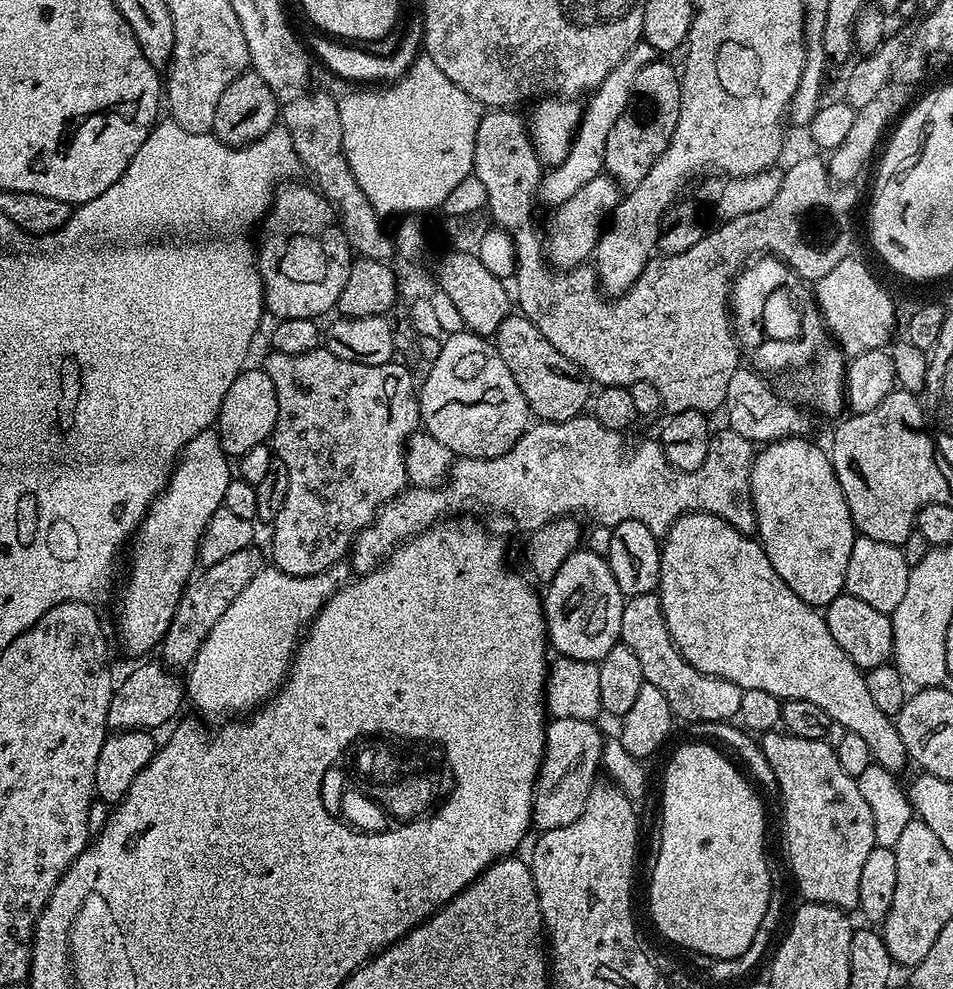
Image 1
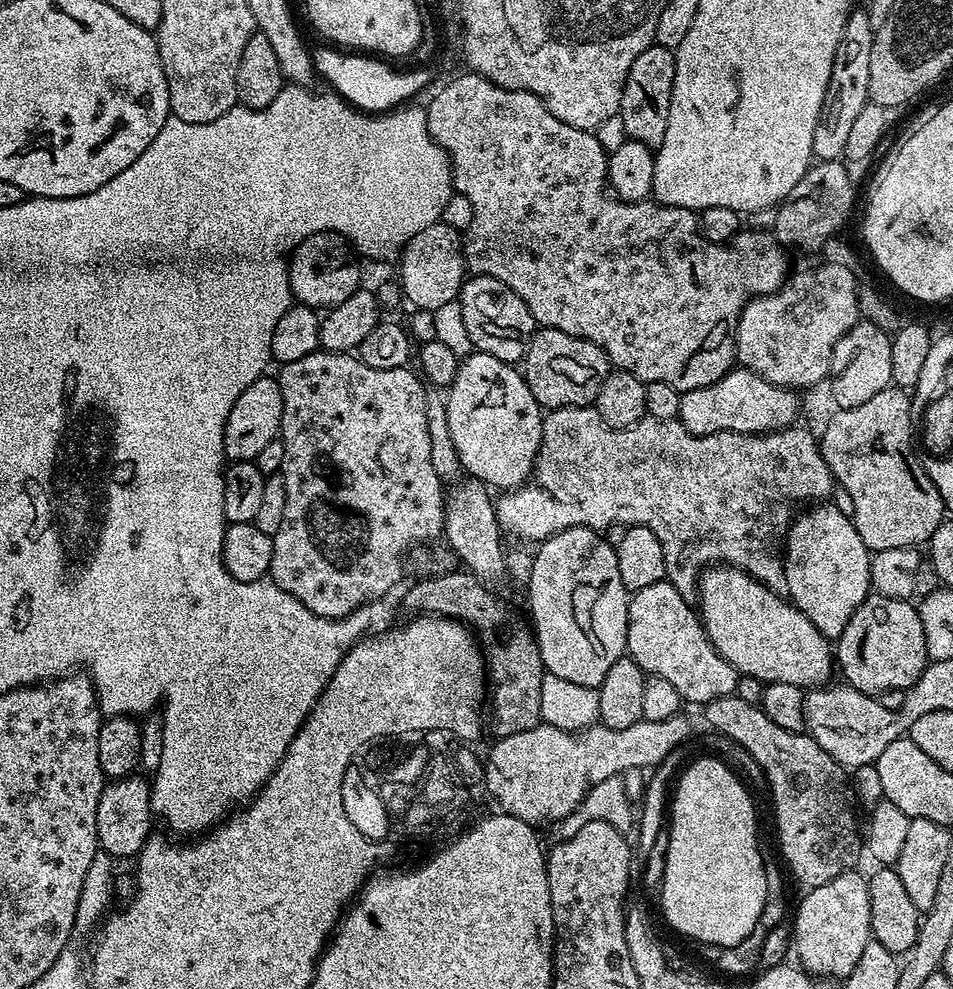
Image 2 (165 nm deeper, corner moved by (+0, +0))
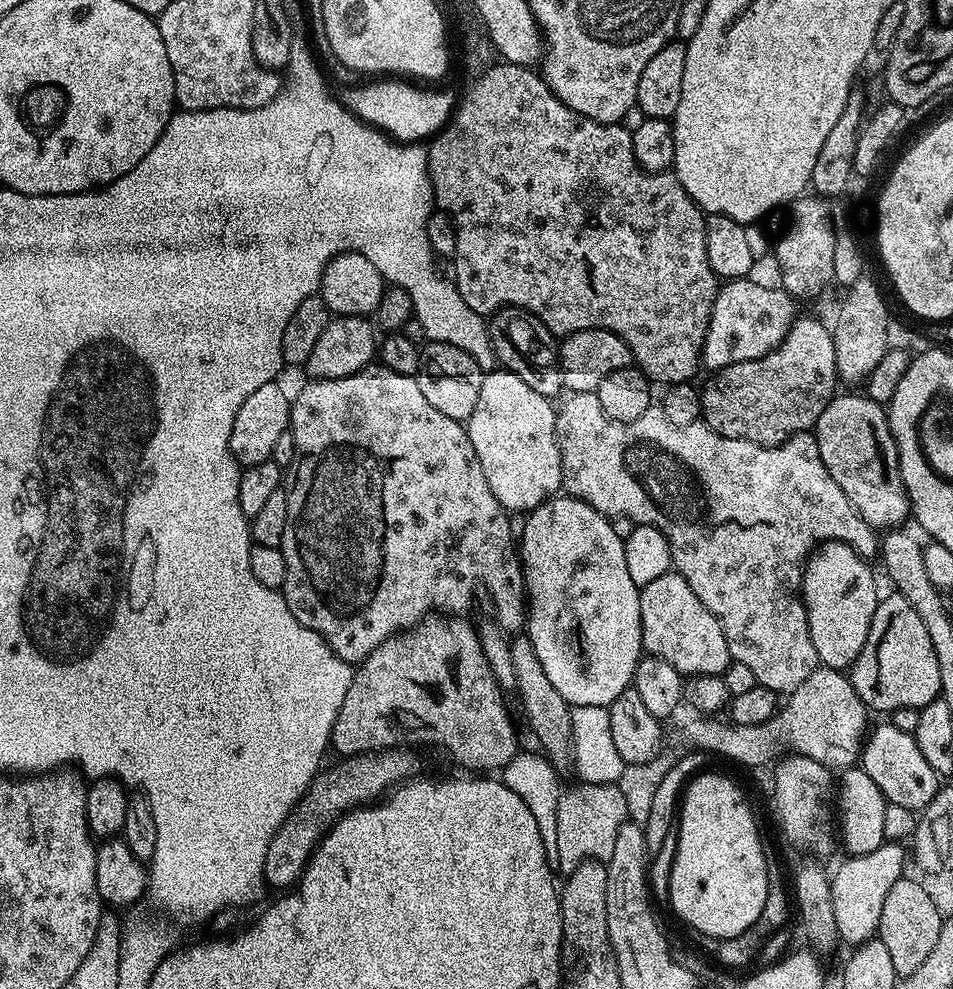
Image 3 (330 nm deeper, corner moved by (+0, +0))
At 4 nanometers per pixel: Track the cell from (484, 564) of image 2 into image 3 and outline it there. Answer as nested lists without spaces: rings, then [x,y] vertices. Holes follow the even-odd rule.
[[[520,634],[510,643],[509,652],[517,675],[515,695],[520,695],[520,704],[524,707],[524,716],[528,719],[528,728],[536,735],[540,743],[539,751],[547,757],[557,772],[564,774],[573,767],[572,759],[572,708],[554,690],[550,678],[546,678],[546,670],[542,670],[542,662],[538,662],[538,654],[534,654],[534,646],[528,641],[527,635]]]

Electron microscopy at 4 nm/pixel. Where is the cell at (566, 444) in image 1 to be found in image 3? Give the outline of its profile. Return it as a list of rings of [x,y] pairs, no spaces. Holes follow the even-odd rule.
[[[573,392],[563,397],[564,405],[556,408],[556,444],[560,448],[560,461],[562,462],[562,474],[564,475],[563,487],[567,495],[578,498],[594,510],[609,518],[625,516],[632,520],[633,525],[649,524],[658,530],[670,542],[670,554],[672,555],[672,567],[680,573],[686,582],[690,582],[690,590],[698,594],[698,602],[718,618],[722,626],[722,634],[726,634],[726,646],[730,650],[733,660],[742,662],[754,674],[757,685],[762,688],[769,688],[777,694],[791,694],[810,678],[810,674],[818,667],[814,642],[810,642],[810,630],[808,629],[808,615],[804,609],[804,597],[802,585],[804,582],[804,563],[808,555],[816,549],[817,544],[823,544],[825,540],[837,540],[846,542],[855,550],[859,556],[872,558],[878,552],[878,532],[872,528],[854,510],[850,498],[842,494],[842,486],[830,478],[830,470],[826,470],[826,462],[822,462],[822,454],[818,450],[818,442],[811,431],[799,432],[797,436],[774,448],[767,448],[765,444],[755,444],[742,438],[726,438],[714,431],[709,424],[691,424],[685,428],[674,426],[674,422],[666,419],[666,414],[659,408],[653,406],[642,414],[634,422],[615,424],[602,410],[602,402],[598,402],[595,392]]]

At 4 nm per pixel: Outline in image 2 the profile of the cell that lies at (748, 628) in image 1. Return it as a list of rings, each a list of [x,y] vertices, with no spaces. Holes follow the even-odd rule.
[[[709,566],[700,573],[698,615],[714,650],[718,650],[726,662],[733,664],[740,676],[753,676],[765,684],[790,682],[790,686],[805,690],[827,685],[833,679],[834,648],[818,630],[818,626],[814,626],[814,622],[810,622],[810,618],[806,618],[806,614],[802,614],[802,610],[798,610],[781,593],[767,588],[740,568]]]

